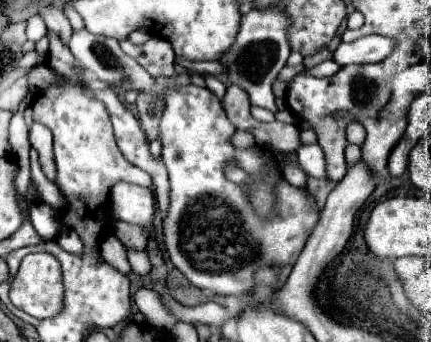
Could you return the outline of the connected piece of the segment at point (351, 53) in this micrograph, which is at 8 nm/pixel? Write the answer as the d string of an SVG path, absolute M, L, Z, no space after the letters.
M371 34L371 36L363 36L349 44L341 42L339 48L333 52L333 60L339 62L339 66L371 64L371 62L381 62L387 56L391 56L395 48L397 48L395 38Z

